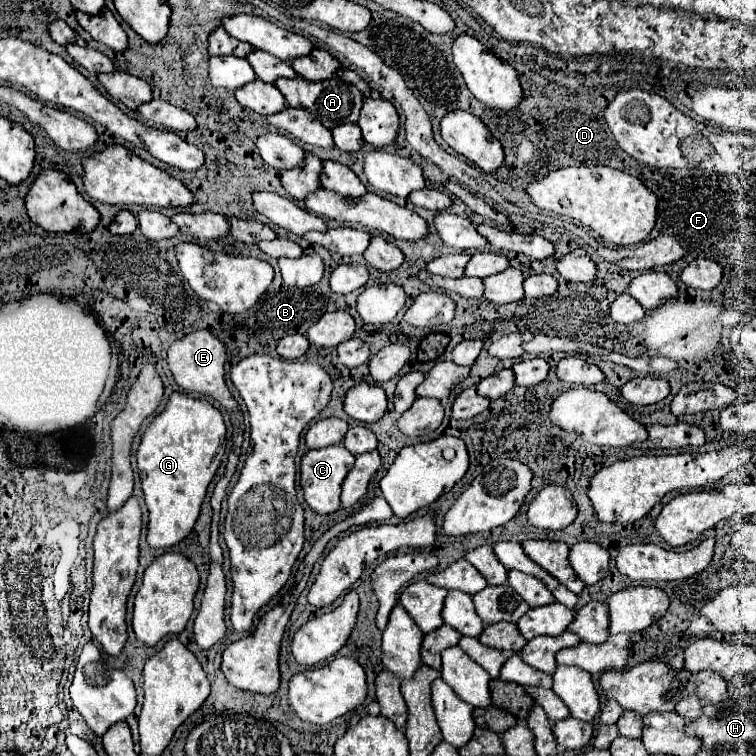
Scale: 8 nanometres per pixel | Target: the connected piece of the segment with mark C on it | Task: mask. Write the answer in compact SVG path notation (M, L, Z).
M326 446L320 450L310 450L308 454L304 454L302 462L300 462L300 486L302 490L306 490L306 504L318 512L318 514L332 514L340 508L340 486L346 478L346 474L352 470L354 466L354 456L342 446Z

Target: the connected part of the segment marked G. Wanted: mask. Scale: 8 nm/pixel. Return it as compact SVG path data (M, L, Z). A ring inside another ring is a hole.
M174 392L168 406L142 434L136 454L146 496L148 516L148 544L158 550L172 548L182 542L194 528L208 484L224 456L226 426L218 408L206 400L196 400Z

